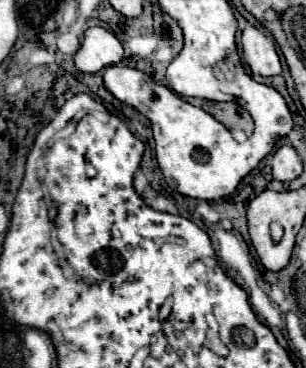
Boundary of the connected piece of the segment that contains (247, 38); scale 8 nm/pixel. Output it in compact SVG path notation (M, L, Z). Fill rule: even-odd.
M247 25L241 33L241 47L253 73L263 77L281 75L281 61L275 51L275 45L259 29Z

